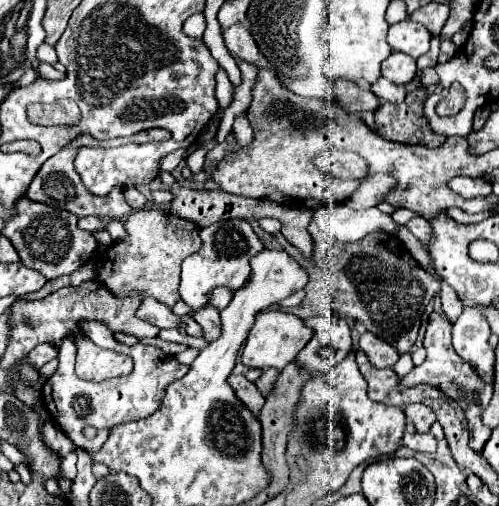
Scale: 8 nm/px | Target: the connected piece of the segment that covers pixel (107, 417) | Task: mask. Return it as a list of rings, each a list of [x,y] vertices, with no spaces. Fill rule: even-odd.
[[[80,321],[78,331],[82,333],[82,337],[88,337],[98,347],[130,355],[134,365],[132,373],[122,379],[110,379],[110,381],[102,381],[102,383],[82,381],[74,373],[76,343],[72,341],[72,337],[66,337],[64,343],[60,343],[60,357],[58,357],[60,365],[58,365],[56,373],[50,379],[46,379],[46,383],[42,385],[42,401],[44,401],[44,407],[48,409],[48,413],[52,415],[52,419],[70,435],[70,439],[78,447],[82,447],[86,451],[96,451],[108,439],[110,429],[116,427],[118,423],[126,423],[132,419],[144,419],[144,417],[152,415],[160,407],[166,387],[172,381],[184,377],[188,373],[188,367],[178,363],[176,357],[166,355],[158,347],[148,347],[142,343],[128,347],[128,345],[118,343],[114,339],[114,333],[108,331],[108,325],[104,325],[100,321]],[[88,425],[92,425],[96,429],[94,439],[88,439],[82,433],[84,427],[88,427]]]

